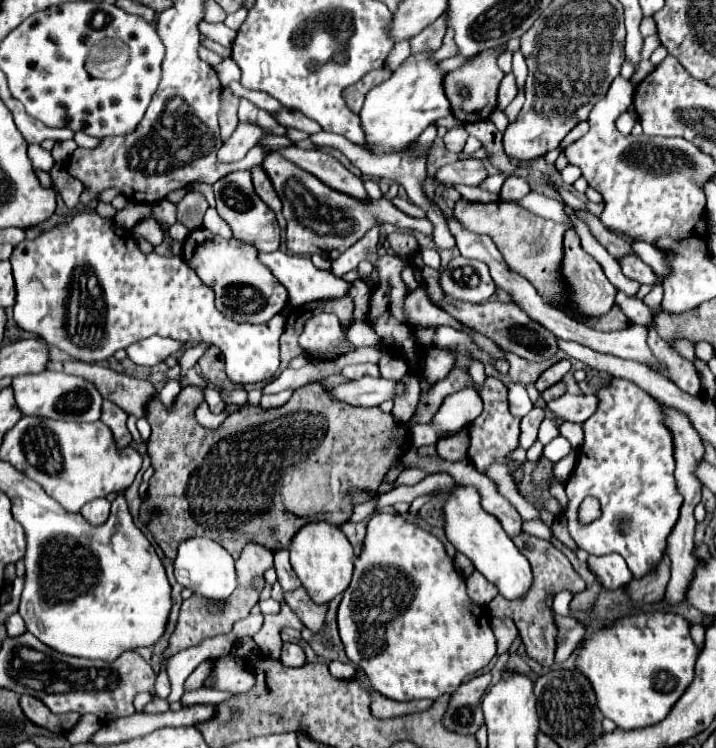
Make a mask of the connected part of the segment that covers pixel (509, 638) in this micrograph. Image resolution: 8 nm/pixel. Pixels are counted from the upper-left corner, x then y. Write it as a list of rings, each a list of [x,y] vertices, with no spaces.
[[[492,618],[490,626],[492,626],[494,636],[496,636],[498,654],[504,654],[510,648],[510,644],[514,642],[514,638],[518,634],[518,628],[514,626],[514,622],[510,618]]]

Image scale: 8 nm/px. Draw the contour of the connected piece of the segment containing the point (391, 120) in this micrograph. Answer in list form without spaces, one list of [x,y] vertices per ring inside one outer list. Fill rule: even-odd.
[[[412,54],[384,84],[366,94],[360,110],[362,130],[366,134],[366,150],[372,154],[394,154],[414,142],[432,122],[450,114],[450,102],[442,90],[444,72],[438,70],[430,54]]]

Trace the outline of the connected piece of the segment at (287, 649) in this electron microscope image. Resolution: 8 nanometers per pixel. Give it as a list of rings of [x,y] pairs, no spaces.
[[[284,642],[284,644],[282,644],[282,652],[280,652],[280,662],[282,662],[284,666],[304,666],[304,664],[306,664],[304,650],[302,650],[298,644]]]

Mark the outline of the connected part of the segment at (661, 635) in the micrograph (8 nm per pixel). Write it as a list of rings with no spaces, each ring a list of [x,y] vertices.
[[[634,610],[630,616],[624,616],[622,620],[616,620],[614,624],[604,626],[596,630],[590,638],[586,638],[576,650],[574,664],[576,670],[580,670],[592,684],[600,712],[606,718],[614,720],[618,728],[634,730],[652,726],[670,712],[670,708],[678,702],[688,684],[694,680],[696,656],[698,646],[690,636],[690,622],[682,614],[672,610]]]

